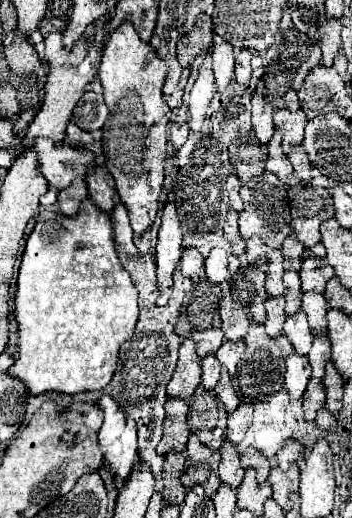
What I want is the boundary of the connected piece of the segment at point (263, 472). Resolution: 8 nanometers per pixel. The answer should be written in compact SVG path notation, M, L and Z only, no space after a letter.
M245 450L241 454L241 466L243 468L255 468L257 470L257 480L261 480L261 482L267 480L267 474L271 470L269 460L259 450Z

